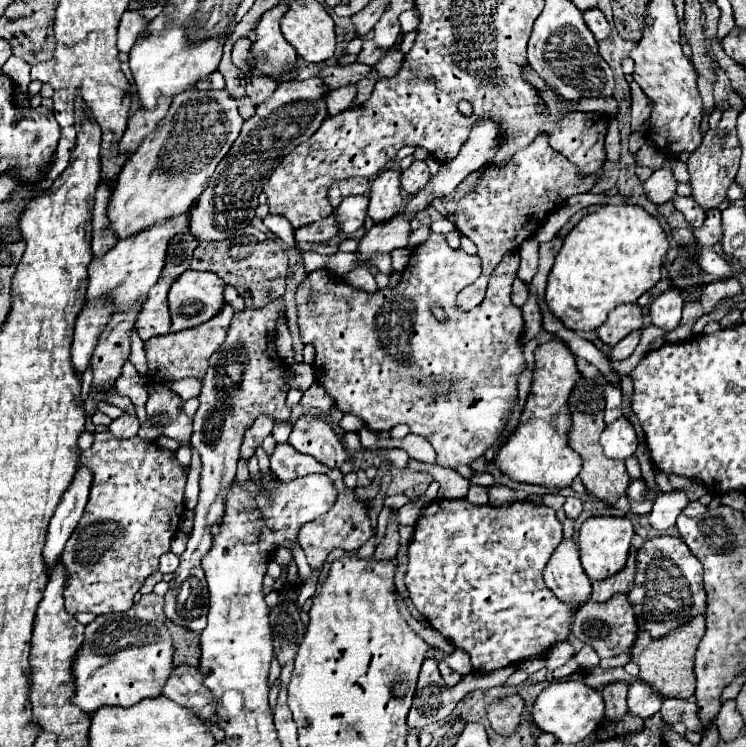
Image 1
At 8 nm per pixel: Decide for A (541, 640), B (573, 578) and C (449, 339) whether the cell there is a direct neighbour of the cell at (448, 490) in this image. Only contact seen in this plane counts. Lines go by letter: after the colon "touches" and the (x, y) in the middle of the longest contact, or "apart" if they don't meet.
A: touches (451, 498)
B: apart
C: touches (444, 467)

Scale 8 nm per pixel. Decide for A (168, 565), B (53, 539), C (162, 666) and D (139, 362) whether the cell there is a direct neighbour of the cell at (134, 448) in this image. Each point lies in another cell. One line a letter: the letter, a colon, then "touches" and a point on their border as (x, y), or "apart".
A: touches (159, 558)
B: touches (83, 511)
C: touches (117, 611)
D: apart

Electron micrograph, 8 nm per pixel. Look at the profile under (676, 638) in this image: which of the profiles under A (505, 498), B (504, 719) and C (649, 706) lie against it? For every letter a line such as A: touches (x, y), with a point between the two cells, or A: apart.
A: apart
B: apart
C: touches (652, 687)

